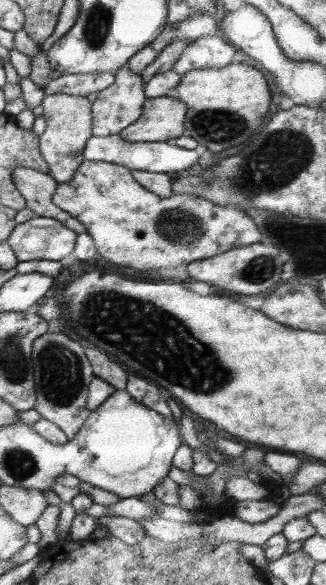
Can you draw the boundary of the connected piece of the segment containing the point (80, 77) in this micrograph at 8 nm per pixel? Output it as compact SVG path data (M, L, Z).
M114 72L62 74L46 83L45 94L65 93L68 95L89 96L112 85Z

